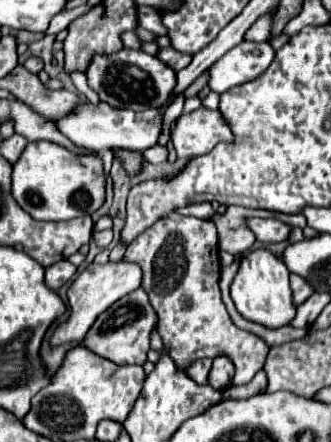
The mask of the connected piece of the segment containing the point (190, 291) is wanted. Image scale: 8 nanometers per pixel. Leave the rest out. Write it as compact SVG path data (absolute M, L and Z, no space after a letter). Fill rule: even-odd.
M172 212L136 236L124 258L138 262L144 270L142 288L148 292L150 304L158 314L158 334L178 370L186 370L200 358L226 354L236 364L232 386L240 386L248 384L264 368L270 348L260 336L236 328L220 298L218 234L212 220Z

